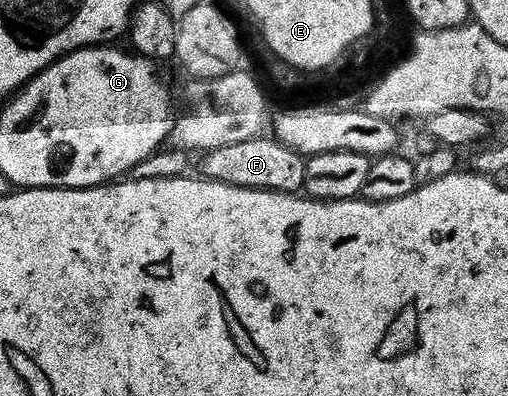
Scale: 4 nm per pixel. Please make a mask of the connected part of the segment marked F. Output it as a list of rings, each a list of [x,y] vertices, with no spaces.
[[[272,137],[238,141],[238,145],[226,145],[207,152],[202,159],[203,178],[242,189],[277,191],[283,195],[303,192],[307,169],[308,159],[305,156],[288,150]]]

